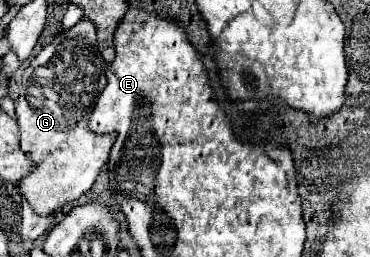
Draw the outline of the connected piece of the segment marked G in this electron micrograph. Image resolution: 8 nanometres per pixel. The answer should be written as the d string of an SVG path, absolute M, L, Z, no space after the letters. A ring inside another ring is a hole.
M80 20L68 32L58 32L54 40L42 48L42 52L30 62L22 76L22 84L18 88L16 100L16 120L20 128L20 150L24 150L30 160L36 164L36 170L28 172L18 184L18 192L30 202L32 210L40 216L54 216L64 210L68 202L78 200L84 192L88 192L98 176L98 172L106 166L110 148L114 138L110 134L92 134L88 130L88 114L92 114L92 106L100 92L106 86L106 66L96 54L96 28L88 20Z

